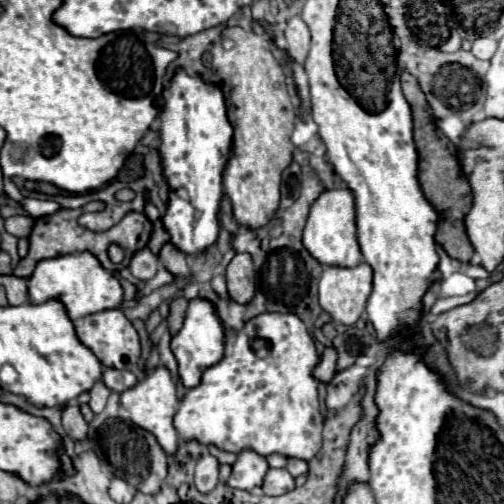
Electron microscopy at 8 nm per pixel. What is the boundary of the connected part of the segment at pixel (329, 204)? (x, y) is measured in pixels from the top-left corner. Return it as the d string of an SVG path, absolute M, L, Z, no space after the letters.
M347 187L327 189L311 205L307 225L303 231L303 245L323 265L355 267L363 259L355 231L357 229L355 229L355 197L353 197L353 191Z

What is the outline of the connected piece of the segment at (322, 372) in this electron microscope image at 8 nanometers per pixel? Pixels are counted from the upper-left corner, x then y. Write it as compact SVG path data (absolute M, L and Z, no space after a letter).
M327 347L319 365L313 369L313 377L321 383L329 383L335 377L335 363L337 363L337 351L333 347Z

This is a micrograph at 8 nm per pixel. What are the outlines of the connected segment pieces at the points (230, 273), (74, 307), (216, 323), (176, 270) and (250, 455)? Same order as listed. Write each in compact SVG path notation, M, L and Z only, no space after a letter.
M235 253L227 265L227 289L233 301L247 303L255 293L255 271L249 253Z
M89 251L39 261L27 285L29 285L29 297L33 303L43 303L51 297L59 299L67 307L67 313L73 321L105 309L117 309L123 301L123 287L119 279L109 271L105 271L99 259Z
M191 299L189 309L183 321L181 331L171 339L171 351L179 363L179 377L185 387L197 387L201 381L201 375L211 365L219 363L225 351L225 333L223 323L213 311L213 305L205 299Z
M165 243L157 257L165 265L165 269L169 273L173 273L175 277L185 277L185 275L191 273L189 265L187 265L187 257L183 253L179 253L171 243Z
M243 449L237 455L237 461L233 463L233 473L231 473L227 485L239 487L239 489L261 487L267 471L269 471L269 463L265 457L257 455L251 449Z

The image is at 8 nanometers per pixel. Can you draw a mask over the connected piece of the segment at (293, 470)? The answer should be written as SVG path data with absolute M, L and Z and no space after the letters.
M289 459L287 471L289 471L293 477L299 477L299 475L303 475L303 473L309 471L309 463L303 461L303 459Z

